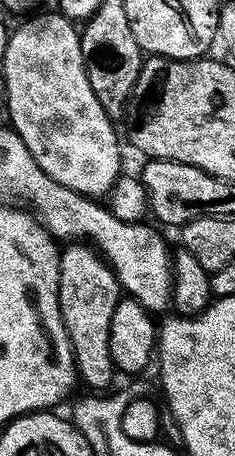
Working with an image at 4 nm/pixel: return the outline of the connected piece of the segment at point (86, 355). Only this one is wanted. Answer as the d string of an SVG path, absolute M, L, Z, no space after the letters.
M70 243L61 250L58 259L58 306L74 352L74 365L78 368L81 384L90 388L87 390L109 390L109 385L116 378L112 355L108 351L108 331L112 331L112 315L116 311L116 303L123 296L124 290L113 269L97 249L86 243Z

